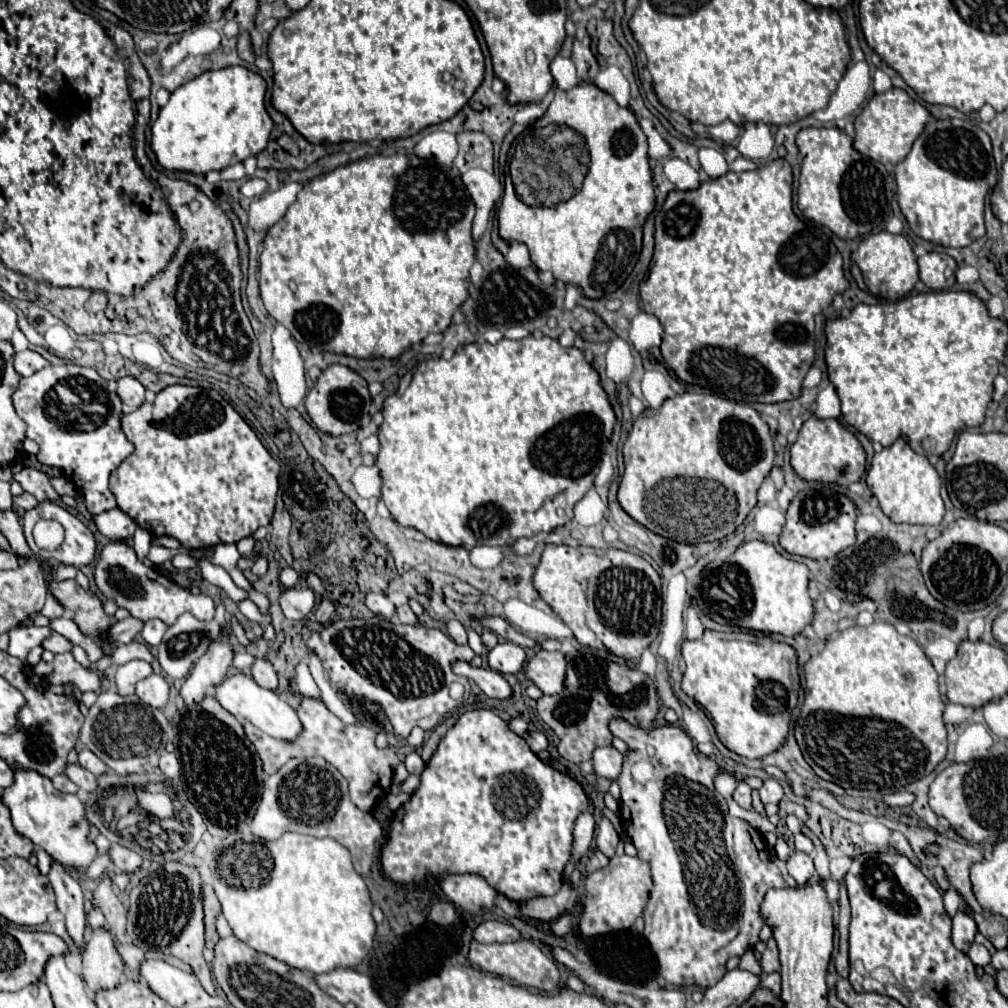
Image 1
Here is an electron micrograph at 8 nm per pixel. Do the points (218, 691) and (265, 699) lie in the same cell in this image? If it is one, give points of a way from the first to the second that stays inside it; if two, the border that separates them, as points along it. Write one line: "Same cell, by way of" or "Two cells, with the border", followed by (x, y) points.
Same cell, by way of (241, 692)

